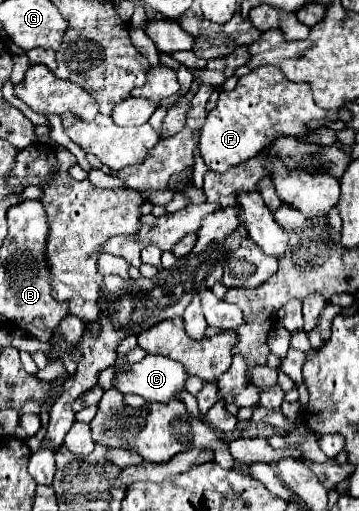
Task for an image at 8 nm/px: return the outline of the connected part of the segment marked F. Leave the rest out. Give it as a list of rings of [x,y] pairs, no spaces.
[[[259,66],[247,76],[241,76],[235,90],[221,92],[217,106],[207,114],[205,126],[201,128],[201,156],[211,170],[223,174],[257,156],[277,136],[311,134],[311,120],[337,122],[339,114],[337,110],[319,108],[309,84],[287,80],[277,66]]]

